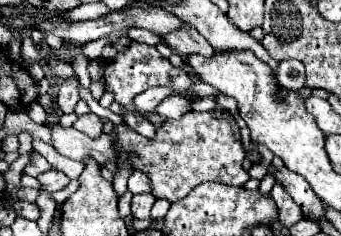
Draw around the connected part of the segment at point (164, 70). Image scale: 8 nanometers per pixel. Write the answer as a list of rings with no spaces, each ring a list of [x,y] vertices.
[[[130,43],[126,51],[122,53],[116,53],[116,57],[112,61],[106,61],[104,65],[104,79],[106,79],[106,91],[110,91],[114,95],[114,101],[120,103],[124,109],[136,113],[136,107],[134,107],[134,97],[150,87],[170,87],[174,89],[174,95],[180,95],[180,97],[186,97],[188,101],[194,101],[198,97],[190,95],[188,89],[192,85],[192,79],[186,75],[184,69],[178,69],[174,65],[170,65],[168,59],[164,59],[156,47],[150,47],[150,45],[144,45],[144,43]]]

